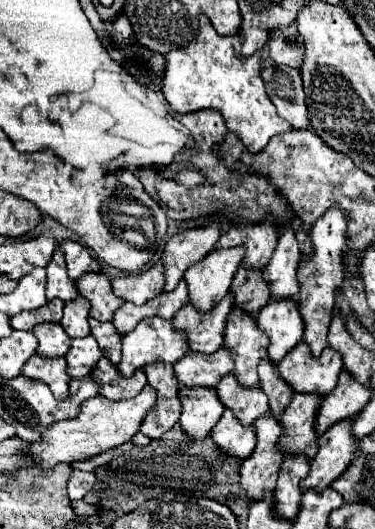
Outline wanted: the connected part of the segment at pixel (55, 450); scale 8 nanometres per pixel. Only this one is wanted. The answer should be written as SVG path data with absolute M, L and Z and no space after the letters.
M148 385L134 399L126 399L118 403L106 401L104 397L88 399L82 403L80 415L76 419L58 421L46 427L46 431L42 433L42 439L30 443L28 453L24 455L32 457L46 471L52 471L58 463L70 465L72 461L86 461L90 457L96 457L108 449L120 447L122 443L130 441L132 435L140 429L140 423L150 411L150 407L154 407L154 401L156 401L156 395Z

